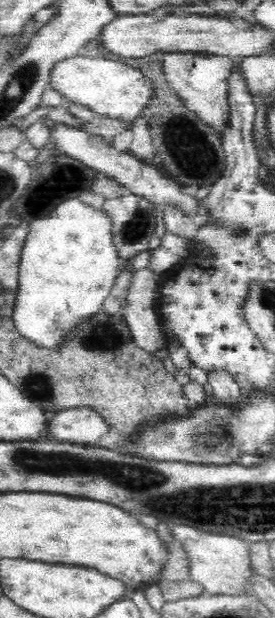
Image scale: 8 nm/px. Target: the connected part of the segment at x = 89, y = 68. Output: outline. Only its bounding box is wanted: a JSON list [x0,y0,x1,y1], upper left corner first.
[47,52,151,122]

